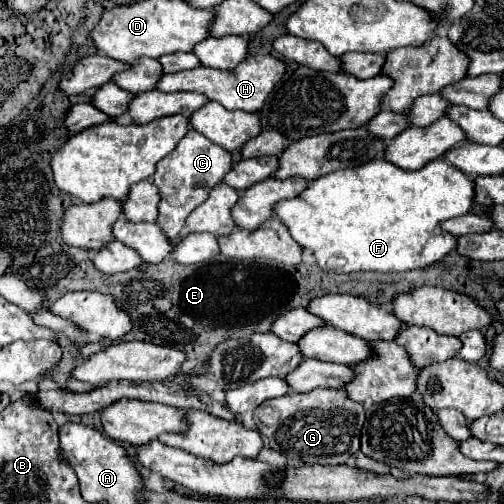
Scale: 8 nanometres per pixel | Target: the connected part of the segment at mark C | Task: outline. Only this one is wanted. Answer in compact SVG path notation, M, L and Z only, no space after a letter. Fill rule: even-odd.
M189 130L183 140L179 140L177 148L173 150L173 156L161 160L157 164L157 172L153 174L153 182L157 188L161 188L161 204L159 204L159 220L163 232L169 234L171 240L177 240L187 216L207 200L211 188L223 182L223 176L233 168L233 158L231 152L225 148L209 142L203 134Z

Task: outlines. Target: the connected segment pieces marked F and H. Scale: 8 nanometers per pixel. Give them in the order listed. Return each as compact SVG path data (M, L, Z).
M371 160L361 168L333 172L309 182L309 188L301 192L301 196L281 200L281 204L275 208L275 214L285 222L291 236L303 248L311 248L315 252L317 264L325 272L407 272L431 266L457 248L457 238L445 236L441 222L463 216L471 210L475 196L473 188L473 180L445 160L429 162L417 172L403 170L387 160Z
M251 56L245 62L241 62L233 70L217 70L217 68L193 68L193 70L183 70L177 74L165 74L157 90L161 92L199 92L209 96L209 100L215 100L223 104L227 110L247 110L247 112L257 112L263 108L267 96L273 92L277 82L285 76L287 64L279 58L273 56Z

